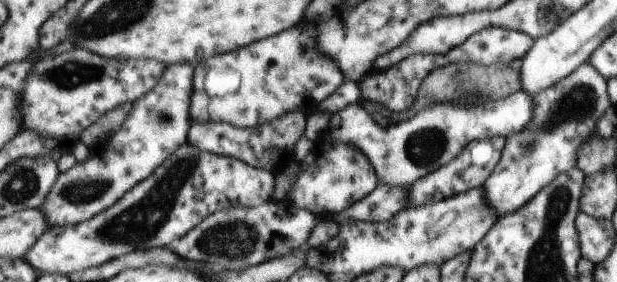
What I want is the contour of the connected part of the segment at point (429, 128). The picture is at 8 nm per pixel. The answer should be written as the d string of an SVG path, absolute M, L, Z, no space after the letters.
M522 90L506 99L495 102L489 100L487 104L469 108L465 103L456 102L431 104L420 109L409 120L403 120L389 128L381 128L359 103L349 104L331 116L326 132L333 138L332 142L359 148L359 152L363 152L374 166L379 185L407 187L449 164L450 160L457 159L461 151L475 140L493 136L506 139L521 132L533 122L533 116L533 97Z

